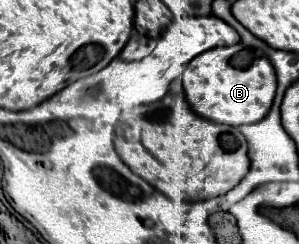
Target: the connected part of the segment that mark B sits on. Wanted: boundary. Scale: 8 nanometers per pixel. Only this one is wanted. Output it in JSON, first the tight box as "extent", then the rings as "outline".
{"extent":[184,44,276,126],"outline":[[[244,44],[220,46],[196,56],[186,66],[184,88],[188,104],[198,116],[220,124],[242,126],[260,122],[268,114],[276,94],[276,72],[270,60],[254,48],[246,48]]]}

